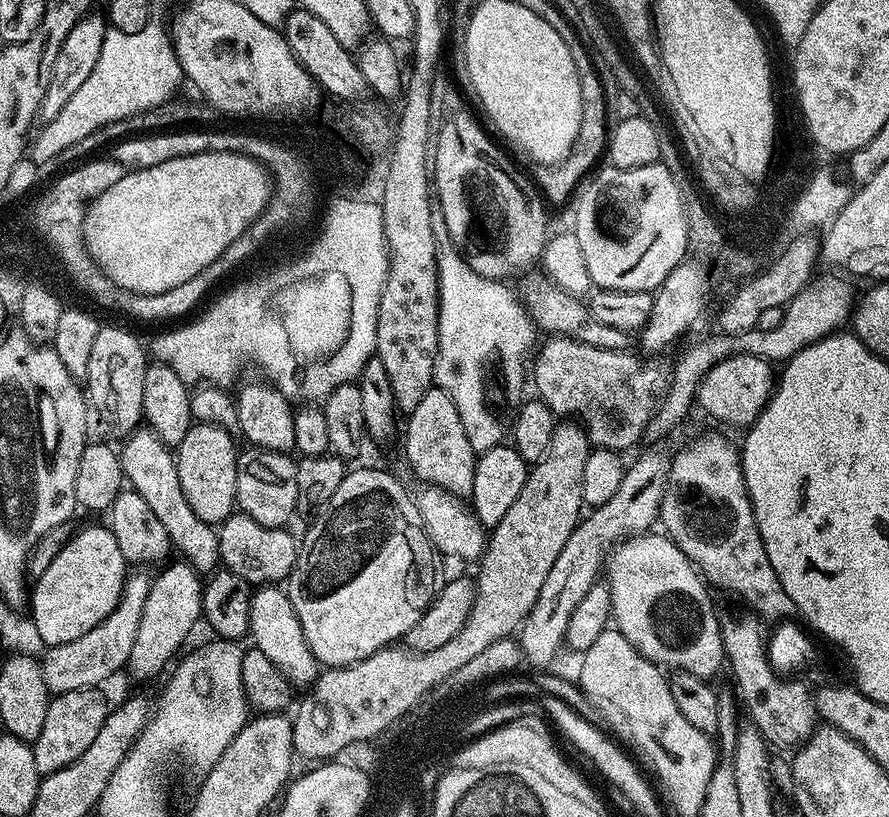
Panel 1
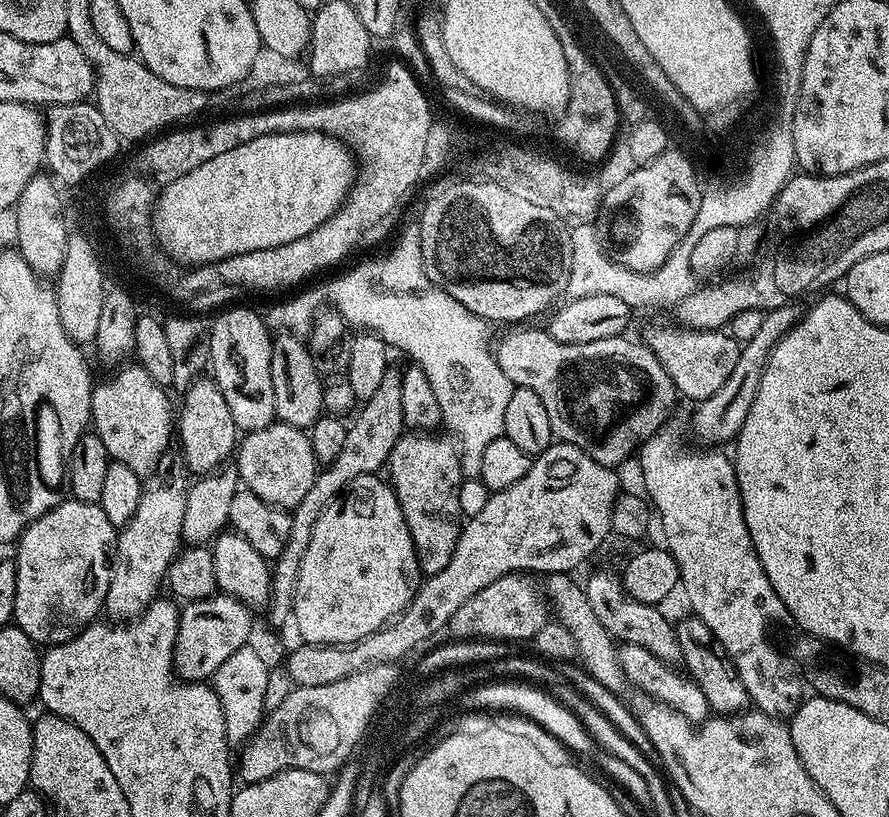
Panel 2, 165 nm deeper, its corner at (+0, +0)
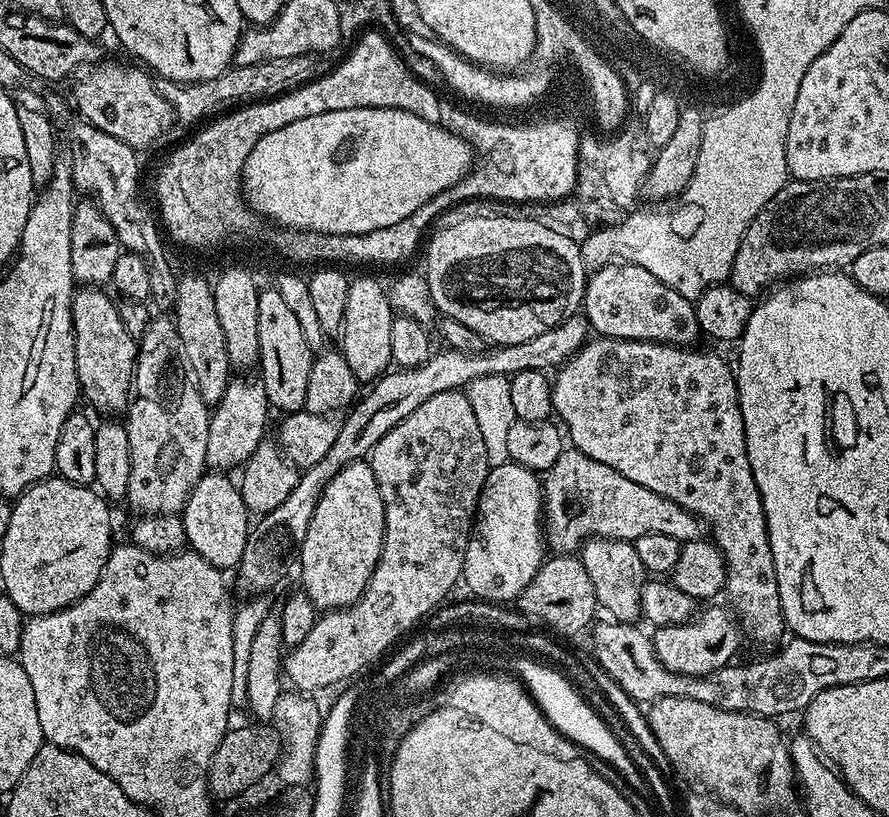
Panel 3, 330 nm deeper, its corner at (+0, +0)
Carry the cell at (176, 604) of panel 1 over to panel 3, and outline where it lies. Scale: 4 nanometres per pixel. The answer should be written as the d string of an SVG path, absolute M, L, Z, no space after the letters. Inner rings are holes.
M259 379L228 381L226 394L222 394L220 403L211 409L206 434L206 462L212 470L239 469L258 450L260 443L266 439L264 432L268 428L268 412L270 405L266 398L266 390Z

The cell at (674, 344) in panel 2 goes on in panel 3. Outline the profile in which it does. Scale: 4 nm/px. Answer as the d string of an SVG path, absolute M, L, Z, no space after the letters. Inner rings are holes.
M613 262L595 269L584 286L582 315L587 327L597 337L608 336L612 340L692 346L702 336L695 303L678 294L678 290L666 286L666 282L654 278L650 270L642 270L642 266L633 264Z

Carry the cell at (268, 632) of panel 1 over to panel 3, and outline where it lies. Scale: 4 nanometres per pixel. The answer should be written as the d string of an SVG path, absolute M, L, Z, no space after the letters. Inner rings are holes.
M212 470L200 479L184 504L184 525L187 547L197 552L206 562L221 570L235 569L246 550L250 531L250 513L242 502L239 487L228 474Z

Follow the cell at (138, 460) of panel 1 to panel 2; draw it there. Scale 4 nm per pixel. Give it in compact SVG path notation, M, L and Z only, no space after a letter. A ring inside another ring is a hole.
M135 362L117 367L113 376L97 383L92 390L91 427L102 438L112 460L122 462L141 478L160 464L168 443L174 440L174 404L168 401L165 385L154 382Z

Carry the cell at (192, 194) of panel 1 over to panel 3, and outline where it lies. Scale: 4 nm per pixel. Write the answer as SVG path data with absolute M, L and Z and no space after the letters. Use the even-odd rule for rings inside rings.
M399 107L382 108L354 108L334 109L328 113L310 114L310 118L298 118L298 122L290 122L284 128L273 128L261 136L252 145L252 152L246 158L242 173L242 192L246 197L247 207L261 216L267 218L271 223L297 232L321 232L328 235L354 235L366 234L367 231L381 229L382 226L393 225L402 218L409 217L413 208L426 200L432 192L440 191L445 184L456 180L457 176L467 176L473 167L474 149L467 144L456 132L449 132L447 128L440 127L439 123L432 123L426 118L420 118L406 109Z

